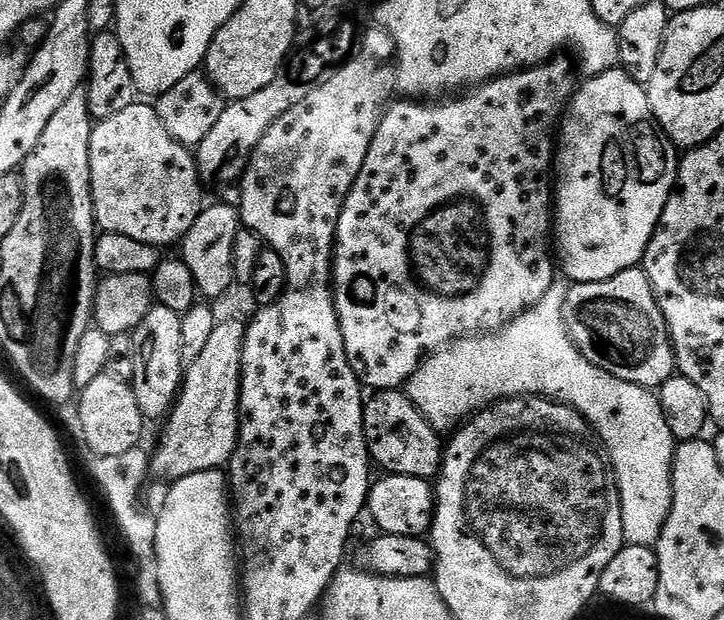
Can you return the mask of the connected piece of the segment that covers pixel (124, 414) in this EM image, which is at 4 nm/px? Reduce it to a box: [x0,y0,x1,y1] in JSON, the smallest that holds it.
[79,374,146,456]

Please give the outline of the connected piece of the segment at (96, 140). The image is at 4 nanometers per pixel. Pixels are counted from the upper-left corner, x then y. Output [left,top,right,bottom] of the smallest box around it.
[90,102,202,250]

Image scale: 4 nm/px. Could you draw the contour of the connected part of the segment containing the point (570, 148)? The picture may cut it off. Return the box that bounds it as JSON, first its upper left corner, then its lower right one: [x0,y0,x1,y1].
[554,67,678,284]

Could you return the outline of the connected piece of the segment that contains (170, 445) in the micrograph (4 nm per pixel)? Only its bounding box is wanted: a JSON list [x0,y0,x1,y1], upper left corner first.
[150,318,244,482]

